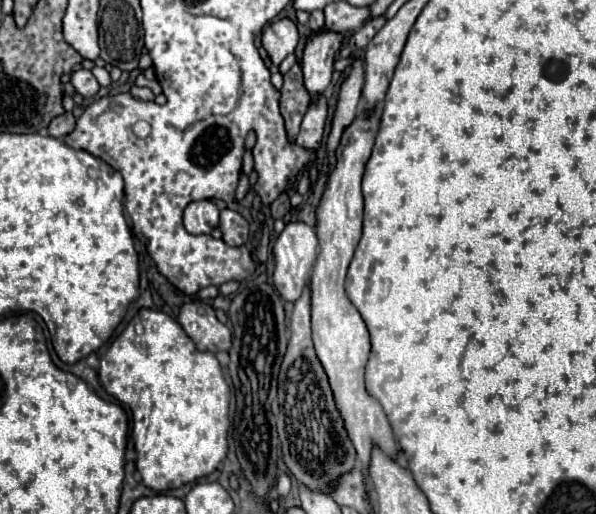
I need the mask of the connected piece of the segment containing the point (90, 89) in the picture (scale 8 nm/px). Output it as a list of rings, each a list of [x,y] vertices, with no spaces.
[[[76,69],[72,73],[72,79],[70,81],[72,81],[76,93],[80,93],[82,97],[94,97],[98,93],[98,89],[100,89],[96,77],[88,69]]]

